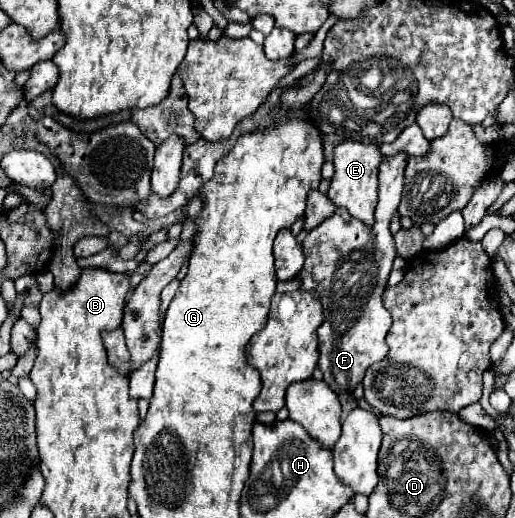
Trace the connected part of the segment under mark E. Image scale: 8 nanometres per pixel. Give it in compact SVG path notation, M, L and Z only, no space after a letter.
M345 140L335 148L335 176L331 180L329 198L339 208L345 208L353 218L361 220L363 224L373 226L373 212L377 206L377 172L383 156L379 156L379 148L375 144L361 144L353 140Z

